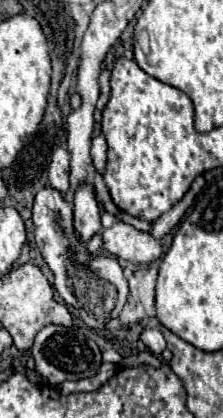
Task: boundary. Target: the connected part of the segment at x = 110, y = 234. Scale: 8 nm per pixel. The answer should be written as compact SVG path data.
M115 222L111 228L101 232L103 250L115 258L145 266L161 256L161 244L149 232L139 232L129 224Z

